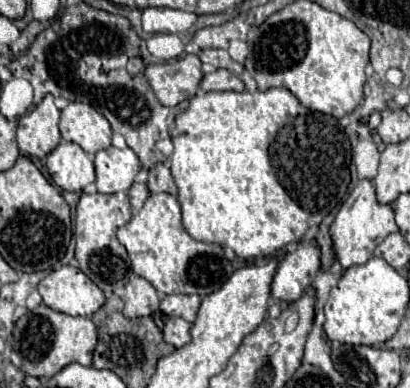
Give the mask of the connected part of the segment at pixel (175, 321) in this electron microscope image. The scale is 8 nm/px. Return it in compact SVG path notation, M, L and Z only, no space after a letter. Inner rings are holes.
M169 317L163 327L163 335L165 335L167 343L171 343L179 349L191 341L191 323L181 317Z

